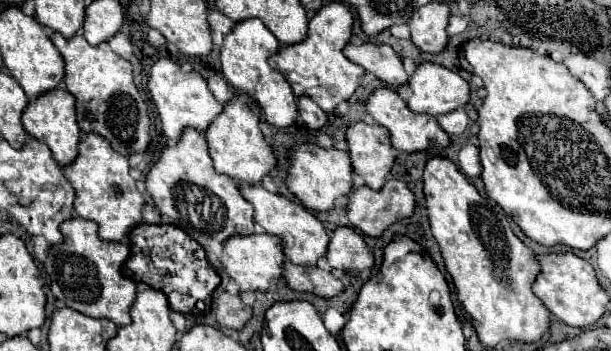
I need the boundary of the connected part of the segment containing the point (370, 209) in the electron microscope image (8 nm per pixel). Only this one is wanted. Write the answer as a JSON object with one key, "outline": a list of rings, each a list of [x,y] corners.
{"outline":[[[388,179],[382,191],[372,191],[368,187],[354,189],[348,197],[348,219],[368,237],[380,237],[392,223],[408,219],[414,213],[414,193],[398,179]]]}

